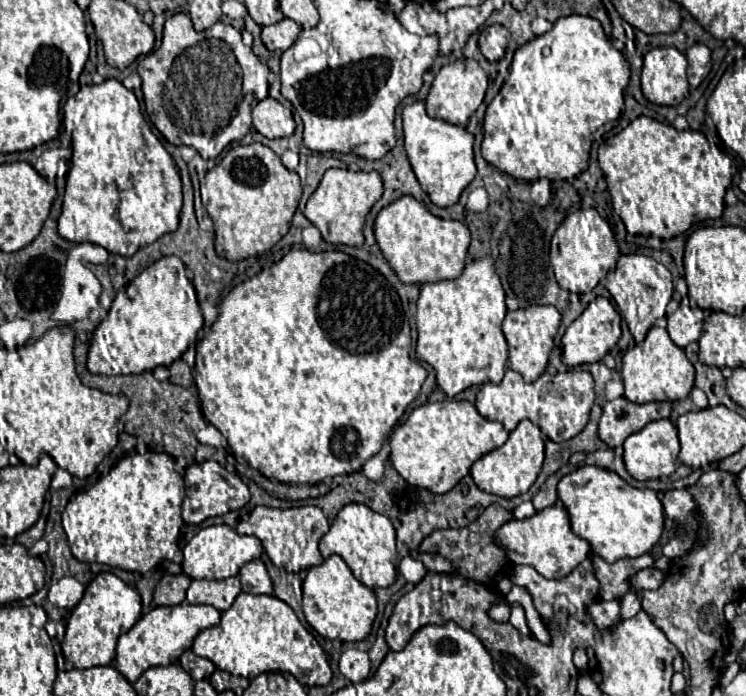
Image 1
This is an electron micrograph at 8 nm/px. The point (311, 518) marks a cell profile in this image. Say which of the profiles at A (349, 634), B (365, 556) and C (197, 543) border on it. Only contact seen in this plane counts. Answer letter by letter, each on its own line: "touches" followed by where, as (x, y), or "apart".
A: touches (315, 565)
B: touches (319, 542)
C: touches (251, 535)

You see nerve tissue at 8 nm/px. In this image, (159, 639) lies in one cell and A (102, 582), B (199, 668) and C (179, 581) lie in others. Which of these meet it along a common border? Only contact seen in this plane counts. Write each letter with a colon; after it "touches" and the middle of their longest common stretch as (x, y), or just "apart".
A: touches (124, 633)
B: touches (182, 653)
C: touches (170, 605)

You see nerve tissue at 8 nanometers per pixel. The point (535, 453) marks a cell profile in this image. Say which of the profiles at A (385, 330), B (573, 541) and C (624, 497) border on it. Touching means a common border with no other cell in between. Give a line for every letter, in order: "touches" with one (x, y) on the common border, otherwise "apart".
A: apart
B: apart
C: apart

